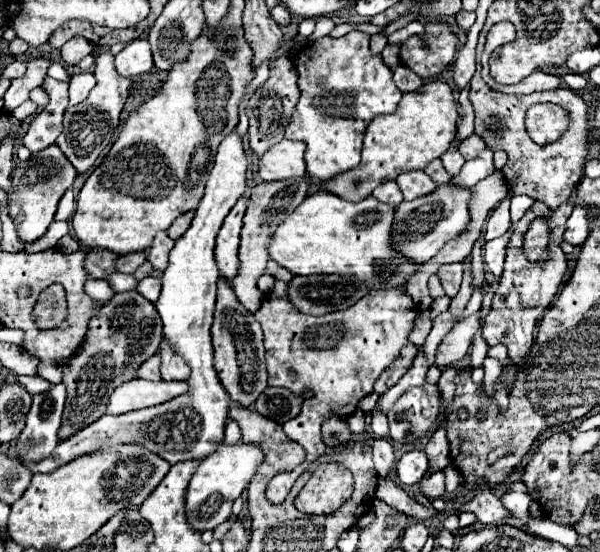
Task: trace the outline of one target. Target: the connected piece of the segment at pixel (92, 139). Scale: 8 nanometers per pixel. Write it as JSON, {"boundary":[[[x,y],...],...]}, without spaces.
{"boundary":[[[99,47],[99,55],[95,57],[95,71],[93,71],[97,85],[89,93],[89,97],[79,105],[79,109],[69,107],[63,115],[63,133],[57,137],[57,145],[67,155],[67,159],[73,163],[73,167],[79,173],[85,173],[105,151],[109,145],[113,133],[119,125],[119,115],[123,111],[123,105],[129,97],[131,79],[119,75],[113,65],[113,55],[107,51],[107,47]]]}

